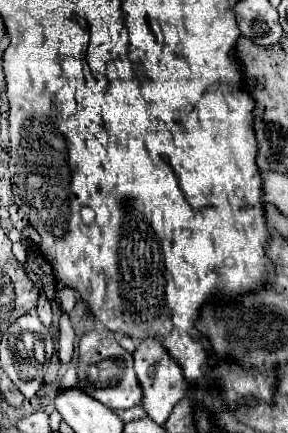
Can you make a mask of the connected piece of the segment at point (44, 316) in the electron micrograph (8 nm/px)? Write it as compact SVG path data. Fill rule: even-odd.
M39 296L39 304L37 304L37 314L39 314L39 320L49 328L51 322L53 322L53 312L51 312L51 302L47 296Z

